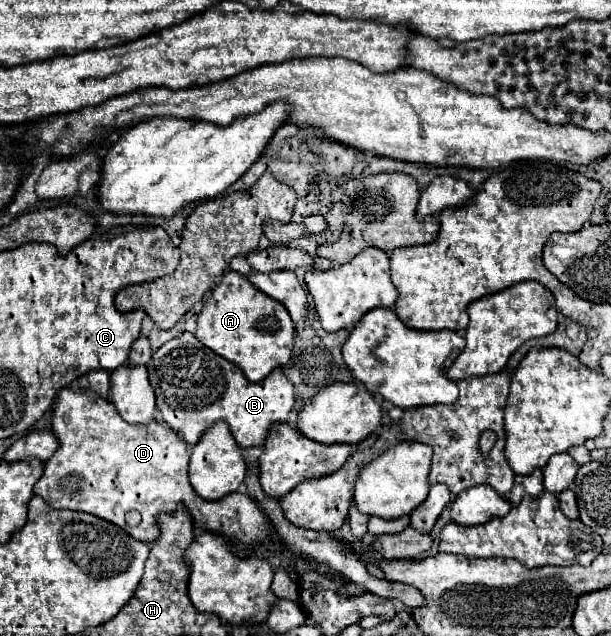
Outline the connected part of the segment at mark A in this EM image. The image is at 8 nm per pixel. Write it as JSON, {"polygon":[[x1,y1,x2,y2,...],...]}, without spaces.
{"polygon":[[229,270,213,288,213,296,203,304,203,310,197,314,195,336,207,348,239,366,249,382,259,382,275,368,289,362,295,326,281,302,259,292,243,274]]}

